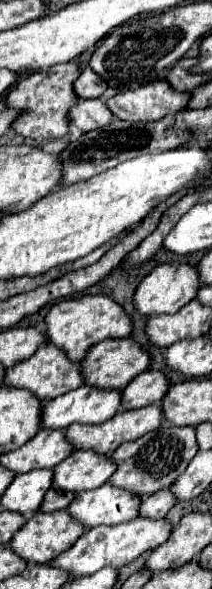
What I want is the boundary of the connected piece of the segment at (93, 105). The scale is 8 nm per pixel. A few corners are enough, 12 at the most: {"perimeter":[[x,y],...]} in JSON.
{"perimeter":[[80,99],[68,113],[70,125],[92,131],[112,121],[102,99]]}

